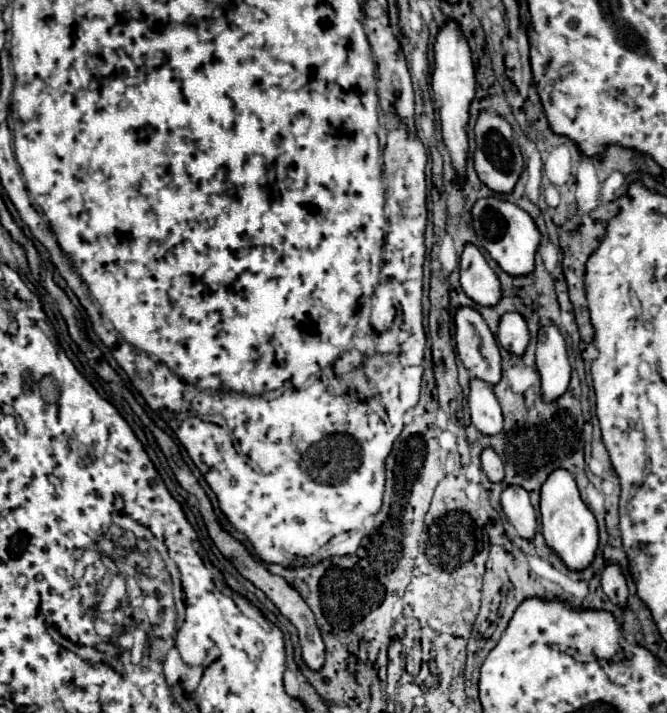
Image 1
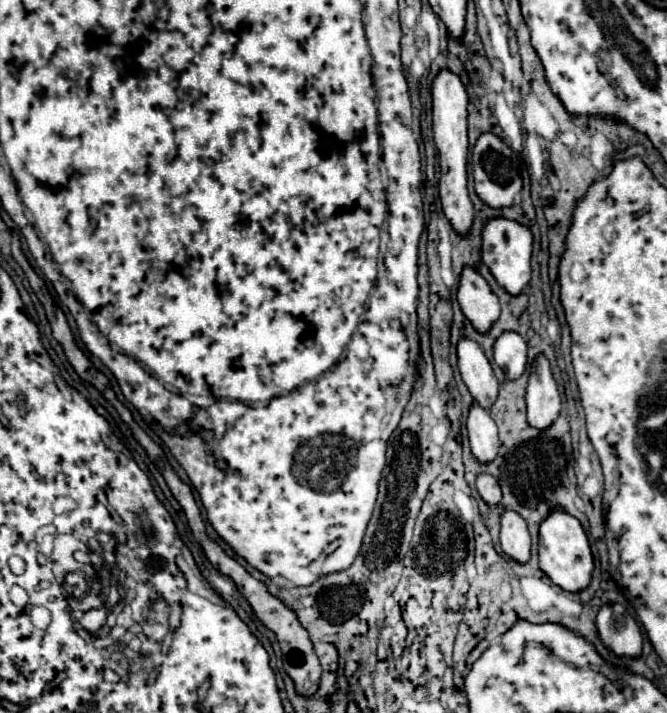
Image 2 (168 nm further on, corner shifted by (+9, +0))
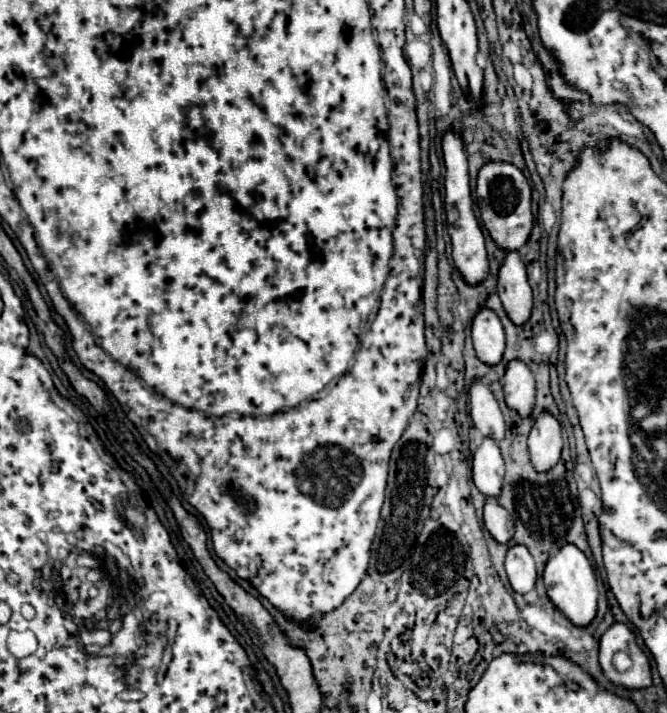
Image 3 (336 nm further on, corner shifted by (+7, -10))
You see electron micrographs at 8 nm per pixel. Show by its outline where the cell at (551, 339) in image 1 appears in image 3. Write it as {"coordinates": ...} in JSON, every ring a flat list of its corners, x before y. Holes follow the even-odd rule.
{"coordinates":[[541,411,529,433,529,453,537,471,549,471,549,467,559,461,561,447,563,439,559,421,549,411]]}

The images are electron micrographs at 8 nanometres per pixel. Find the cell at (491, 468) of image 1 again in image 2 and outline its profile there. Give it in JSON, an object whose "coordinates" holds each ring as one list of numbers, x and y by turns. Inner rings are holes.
{"coordinates":[[483,473,483,475,477,477,477,491,489,507,497,507,501,503,501,489,491,475]]}

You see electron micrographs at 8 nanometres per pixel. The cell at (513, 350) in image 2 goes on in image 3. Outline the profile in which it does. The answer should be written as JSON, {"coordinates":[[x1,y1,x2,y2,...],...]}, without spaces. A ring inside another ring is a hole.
{"coordinates":[[513,359,507,363,503,375,503,391,511,409,515,409,519,415,531,413,535,403,535,377,523,361]]}

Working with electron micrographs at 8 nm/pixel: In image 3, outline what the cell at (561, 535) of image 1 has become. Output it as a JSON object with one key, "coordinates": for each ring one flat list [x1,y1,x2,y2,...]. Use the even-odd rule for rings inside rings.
{"coordinates":[[565,543,545,565,543,571,543,581,545,581,545,589,549,599,557,605,559,611,563,611,571,623,583,627,589,625,597,613,597,579,595,579,595,571,589,563,589,559,585,557,585,553,573,545,573,543]]}

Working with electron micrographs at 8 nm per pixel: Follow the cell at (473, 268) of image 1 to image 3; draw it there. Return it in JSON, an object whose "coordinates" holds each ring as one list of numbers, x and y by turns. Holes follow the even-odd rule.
{"coordinates":[[487,307,479,309,473,317,471,333,477,357,487,365,497,365,505,349,505,335,499,317]]}

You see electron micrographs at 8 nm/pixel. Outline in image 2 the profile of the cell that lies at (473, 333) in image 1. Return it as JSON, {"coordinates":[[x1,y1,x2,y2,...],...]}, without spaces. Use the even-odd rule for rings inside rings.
{"coordinates":[[461,339,457,355,459,355,459,373,471,397,483,409,491,409,491,405,497,399,497,377,493,375,493,369,483,349,471,339]]}

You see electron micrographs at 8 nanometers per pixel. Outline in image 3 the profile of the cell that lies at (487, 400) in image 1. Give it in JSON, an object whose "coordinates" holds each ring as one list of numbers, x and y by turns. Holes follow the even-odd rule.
{"coordinates":[[485,437,473,455,473,481,487,497,497,497,503,485,503,459,495,439]]}

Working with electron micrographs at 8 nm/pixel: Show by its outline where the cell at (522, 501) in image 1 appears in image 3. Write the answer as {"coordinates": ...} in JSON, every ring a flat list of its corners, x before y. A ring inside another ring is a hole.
{"coordinates":[[511,545,505,557,505,569,509,575,509,583,519,593,529,593,535,587,537,571,535,559,525,545]]}

